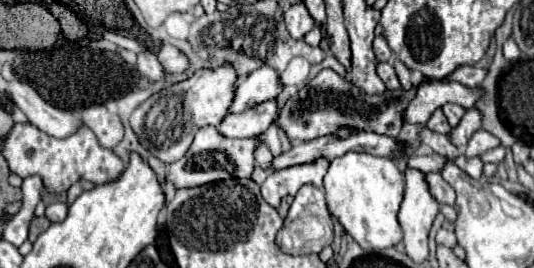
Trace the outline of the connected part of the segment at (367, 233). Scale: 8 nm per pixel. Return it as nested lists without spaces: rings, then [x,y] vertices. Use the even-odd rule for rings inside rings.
[[[345,153],[337,157],[325,175],[327,209],[365,251],[381,251],[395,247],[403,239],[397,223],[397,211],[403,201],[403,175],[393,159],[375,157],[369,153]]]

